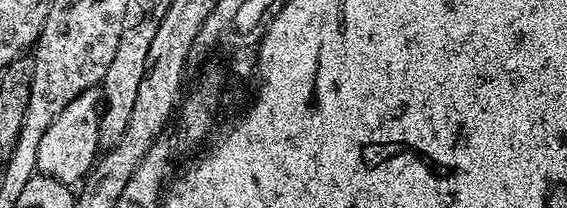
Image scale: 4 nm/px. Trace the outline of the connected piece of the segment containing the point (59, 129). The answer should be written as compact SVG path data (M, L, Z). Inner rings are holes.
M93 91L80 94L56 114L52 126L44 130L44 138L40 138L40 150L36 150L38 172L44 176L51 176L71 186L89 174L94 167L95 160L100 156L98 143L98 117L100 115L100 100Z

